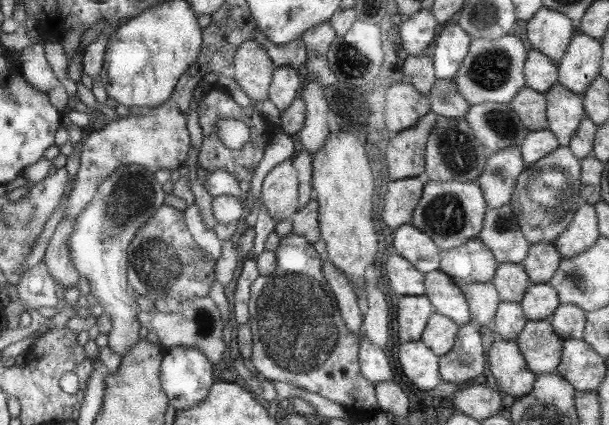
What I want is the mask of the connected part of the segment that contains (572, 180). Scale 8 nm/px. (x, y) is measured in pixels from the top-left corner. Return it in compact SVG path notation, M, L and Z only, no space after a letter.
M560 146L557 151L527 166L518 176L510 204L519 208L519 220L523 220L523 232L527 232L526 239L531 240L531 245L543 242L553 244L574 222L578 210L587 203L581 193L581 174L581 161L568 146Z

